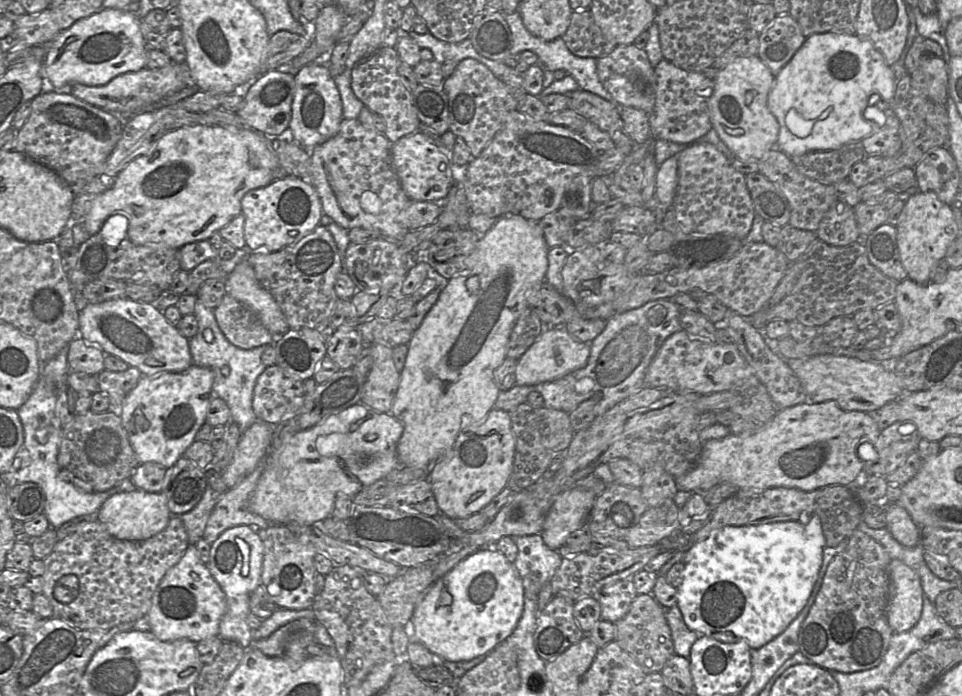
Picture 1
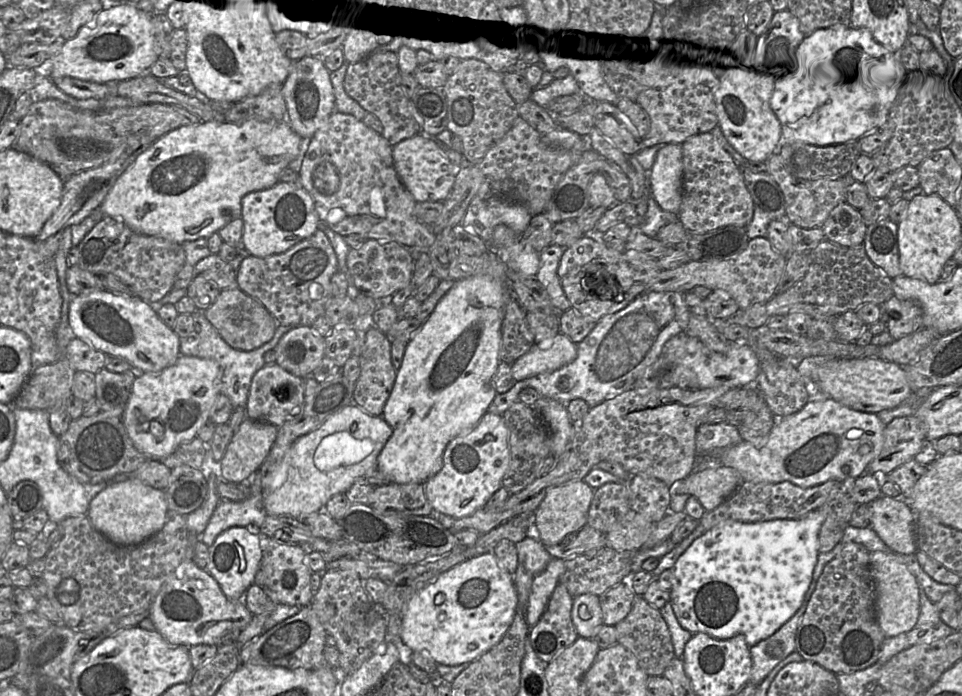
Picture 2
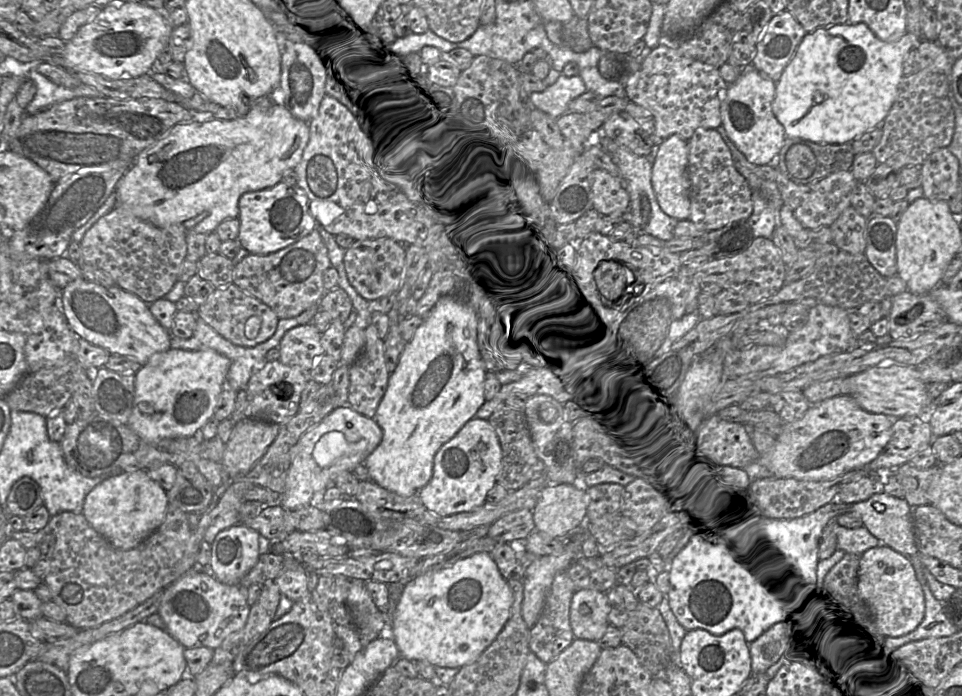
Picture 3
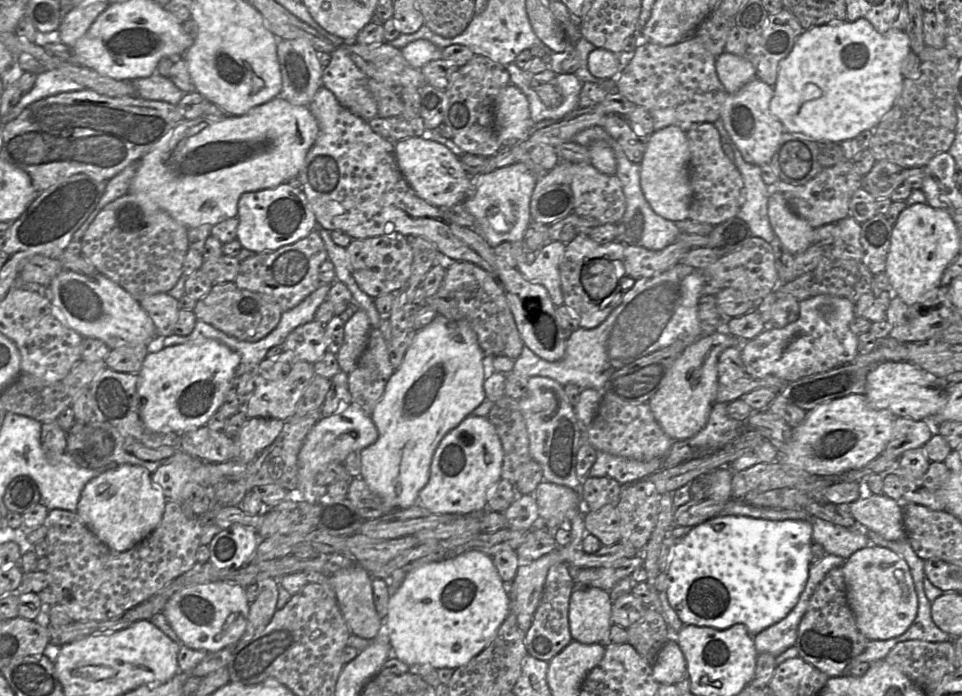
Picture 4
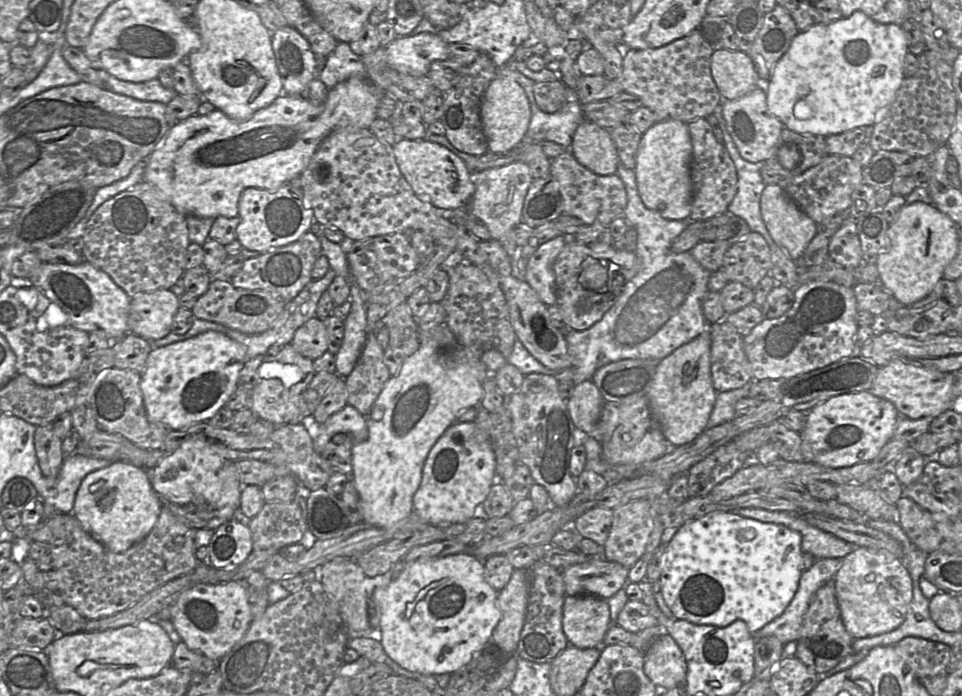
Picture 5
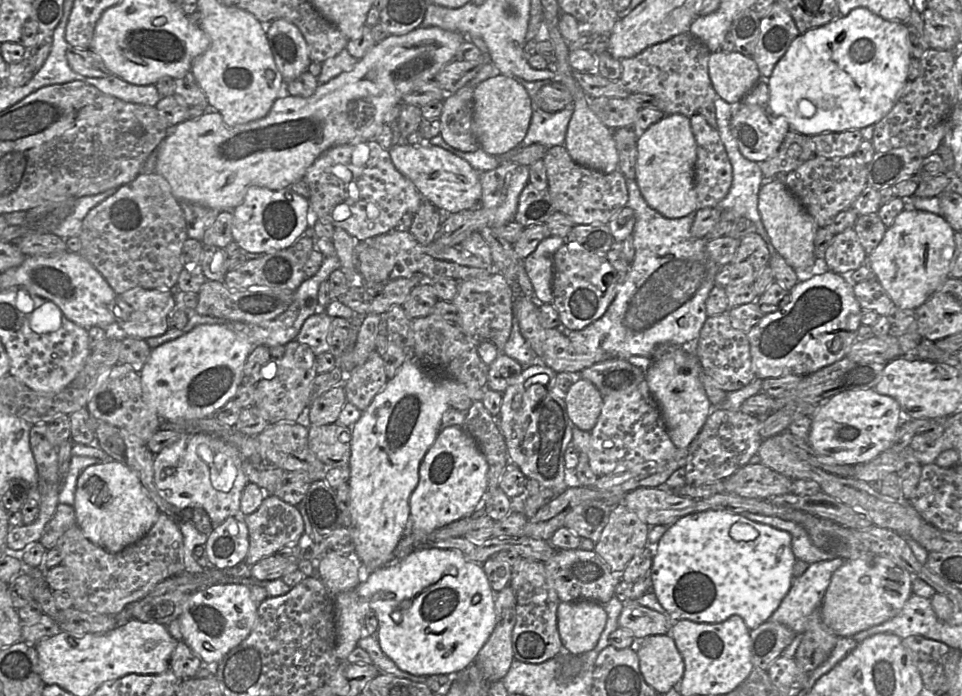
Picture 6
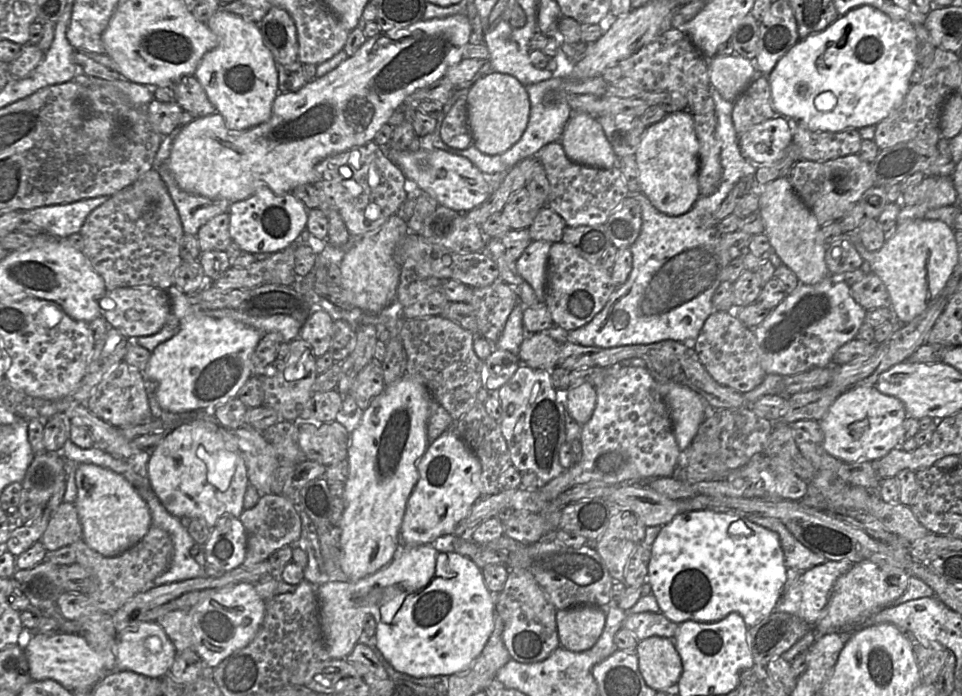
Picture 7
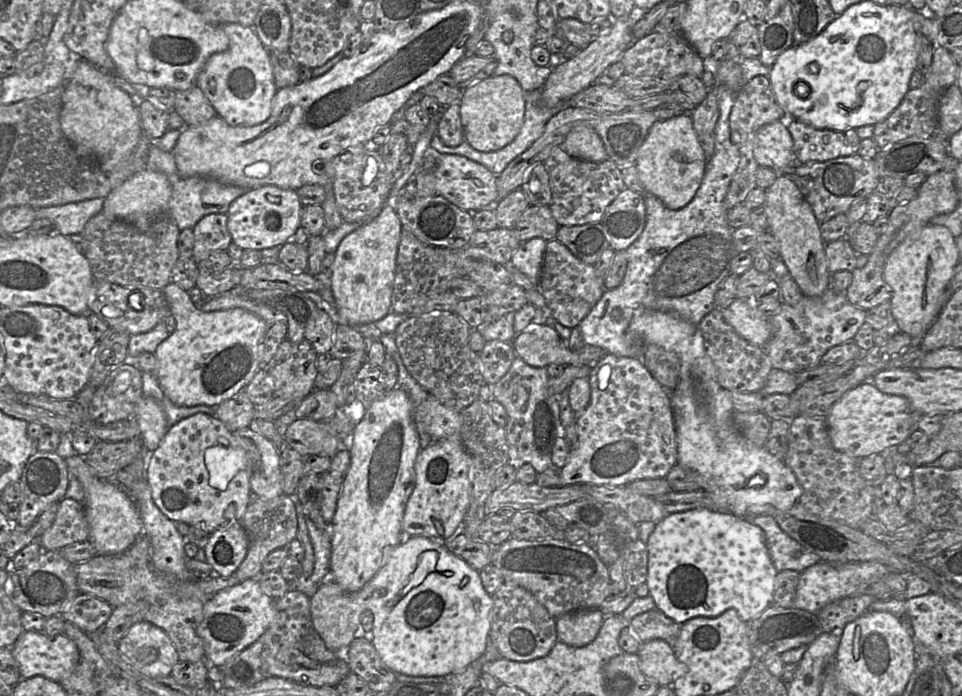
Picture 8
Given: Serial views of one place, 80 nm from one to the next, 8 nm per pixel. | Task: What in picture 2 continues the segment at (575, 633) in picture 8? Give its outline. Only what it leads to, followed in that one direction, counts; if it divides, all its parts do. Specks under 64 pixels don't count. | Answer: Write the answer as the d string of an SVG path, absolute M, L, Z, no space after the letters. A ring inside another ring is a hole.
M582 594L574 597L571 618L579 637L594 639L604 624L599 596Z

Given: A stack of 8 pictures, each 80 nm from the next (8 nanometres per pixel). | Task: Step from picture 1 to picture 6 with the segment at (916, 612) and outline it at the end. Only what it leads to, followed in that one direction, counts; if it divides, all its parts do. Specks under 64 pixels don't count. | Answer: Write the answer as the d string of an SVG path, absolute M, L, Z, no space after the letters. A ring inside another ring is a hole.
M868 554L866 556L862 556L857 559L845 560L844 565L838 570L836 570L832 575L830 585L826 590L825 596L822 601L822 605L820 607L821 619L824 625L827 627L827 629L836 634L838 637L851 637L861 631L867 630L873 626L880 625L895 617L901 611L905 602L910 598L911 594L912 594L911 574L905 568L895 563L892 559L884 556L879 556L876 554Z

